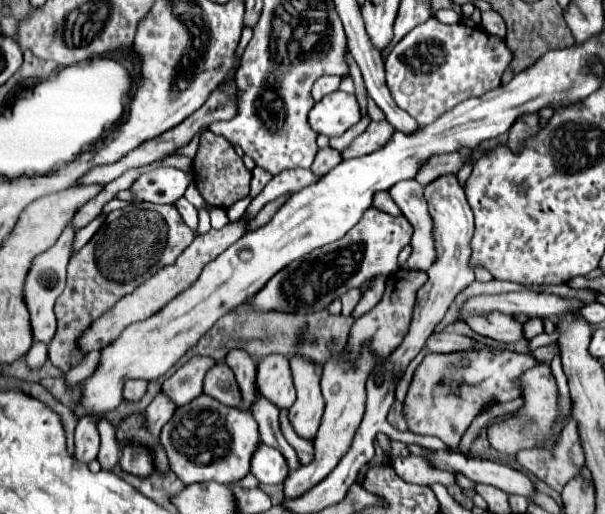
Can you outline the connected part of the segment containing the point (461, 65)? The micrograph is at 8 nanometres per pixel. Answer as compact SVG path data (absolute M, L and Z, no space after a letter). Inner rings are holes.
M431 17L393 47L393 53L385 63L385 73L395 103L419 125L429 125L461 101L483 95L501 85L501 75L509 67L509 61L511 53L505 39L461 23L443 25Z

